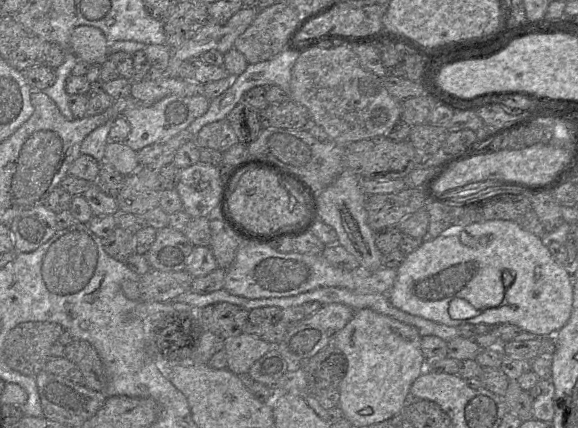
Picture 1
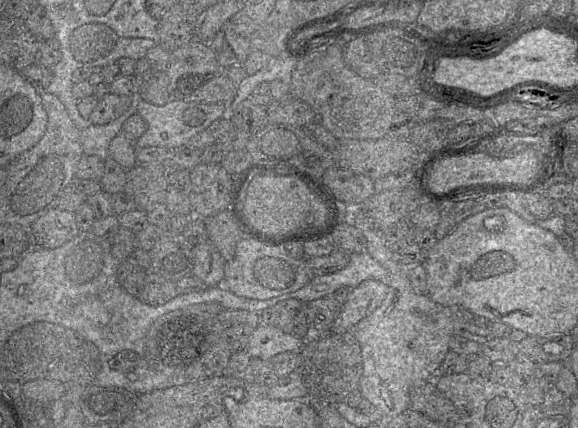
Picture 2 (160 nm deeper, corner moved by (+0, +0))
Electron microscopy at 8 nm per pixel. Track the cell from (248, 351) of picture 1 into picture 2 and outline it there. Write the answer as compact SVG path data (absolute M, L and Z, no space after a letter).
M260 324L252 333L245 351L251 358L270 360L282 352L300 353L304 345L305 342L276 327Z

